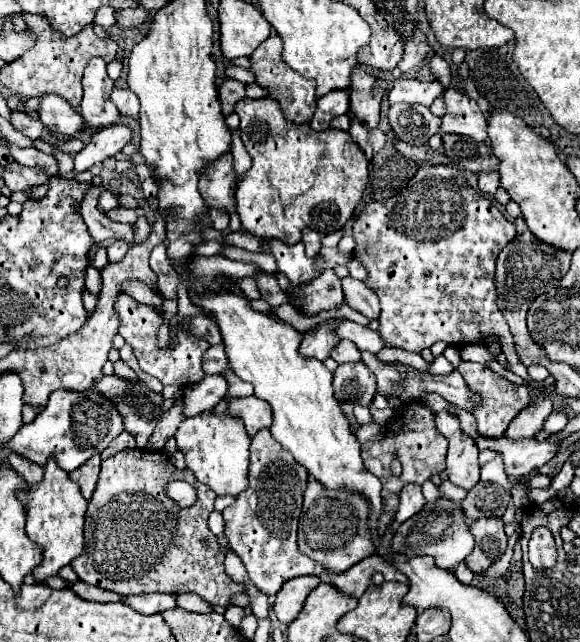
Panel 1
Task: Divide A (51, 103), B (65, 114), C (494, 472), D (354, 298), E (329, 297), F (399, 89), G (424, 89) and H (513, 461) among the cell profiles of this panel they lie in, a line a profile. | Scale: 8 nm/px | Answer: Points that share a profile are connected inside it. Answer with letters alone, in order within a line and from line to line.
A B
C
D
E
F G
H

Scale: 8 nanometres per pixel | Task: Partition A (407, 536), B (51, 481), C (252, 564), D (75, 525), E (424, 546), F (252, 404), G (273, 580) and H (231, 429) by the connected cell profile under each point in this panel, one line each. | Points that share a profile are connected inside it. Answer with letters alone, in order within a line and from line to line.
A E
B D
C G
F
H

